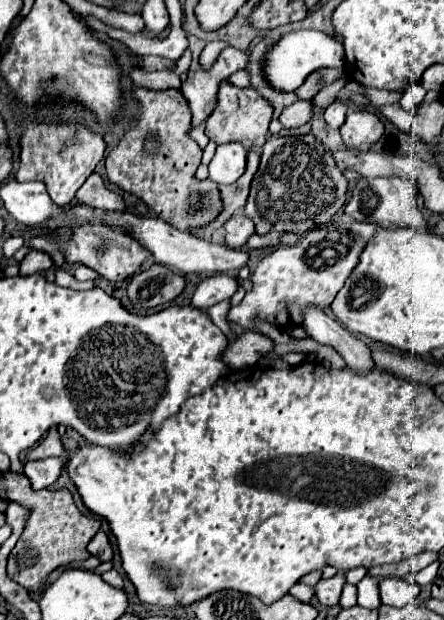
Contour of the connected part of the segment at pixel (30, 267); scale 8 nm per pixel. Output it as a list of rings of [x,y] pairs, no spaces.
[[[32,251],[22,263],[20,263],[20,275],[34,275],[40,271],[46,271],[52,267],[52,259],[42,251]]]

